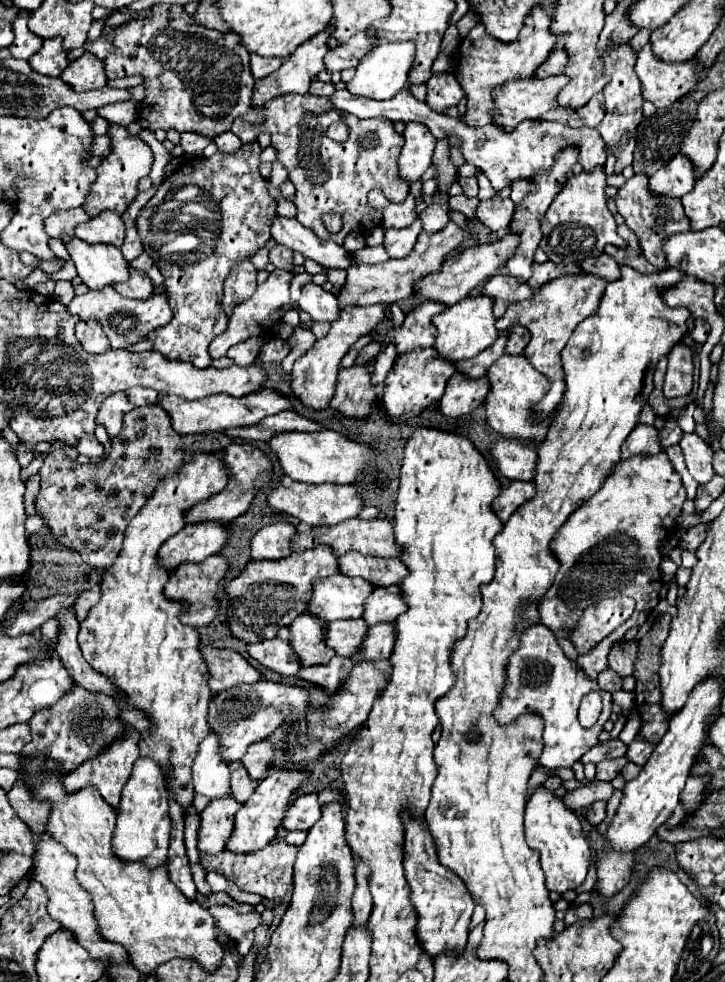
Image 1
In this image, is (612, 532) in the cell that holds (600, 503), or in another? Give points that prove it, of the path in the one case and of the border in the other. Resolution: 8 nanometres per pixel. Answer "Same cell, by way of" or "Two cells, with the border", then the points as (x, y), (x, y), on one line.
Same cell, by way of (602, 518)

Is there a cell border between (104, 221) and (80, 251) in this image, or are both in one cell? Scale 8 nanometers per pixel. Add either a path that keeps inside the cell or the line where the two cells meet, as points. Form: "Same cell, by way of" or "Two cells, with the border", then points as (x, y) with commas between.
Two cells, with the border (75, 235), (77, 236), (77, 238), (80, 238), (81, 240), (88, 242), (89, 244), (101, 243), (108, 245), (116, 245), (117, 248), (121, 249)

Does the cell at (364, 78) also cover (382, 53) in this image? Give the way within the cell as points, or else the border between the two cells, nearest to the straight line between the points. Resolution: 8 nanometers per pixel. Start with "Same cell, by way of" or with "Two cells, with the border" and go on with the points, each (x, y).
Same cell, by way of (376, 68)

